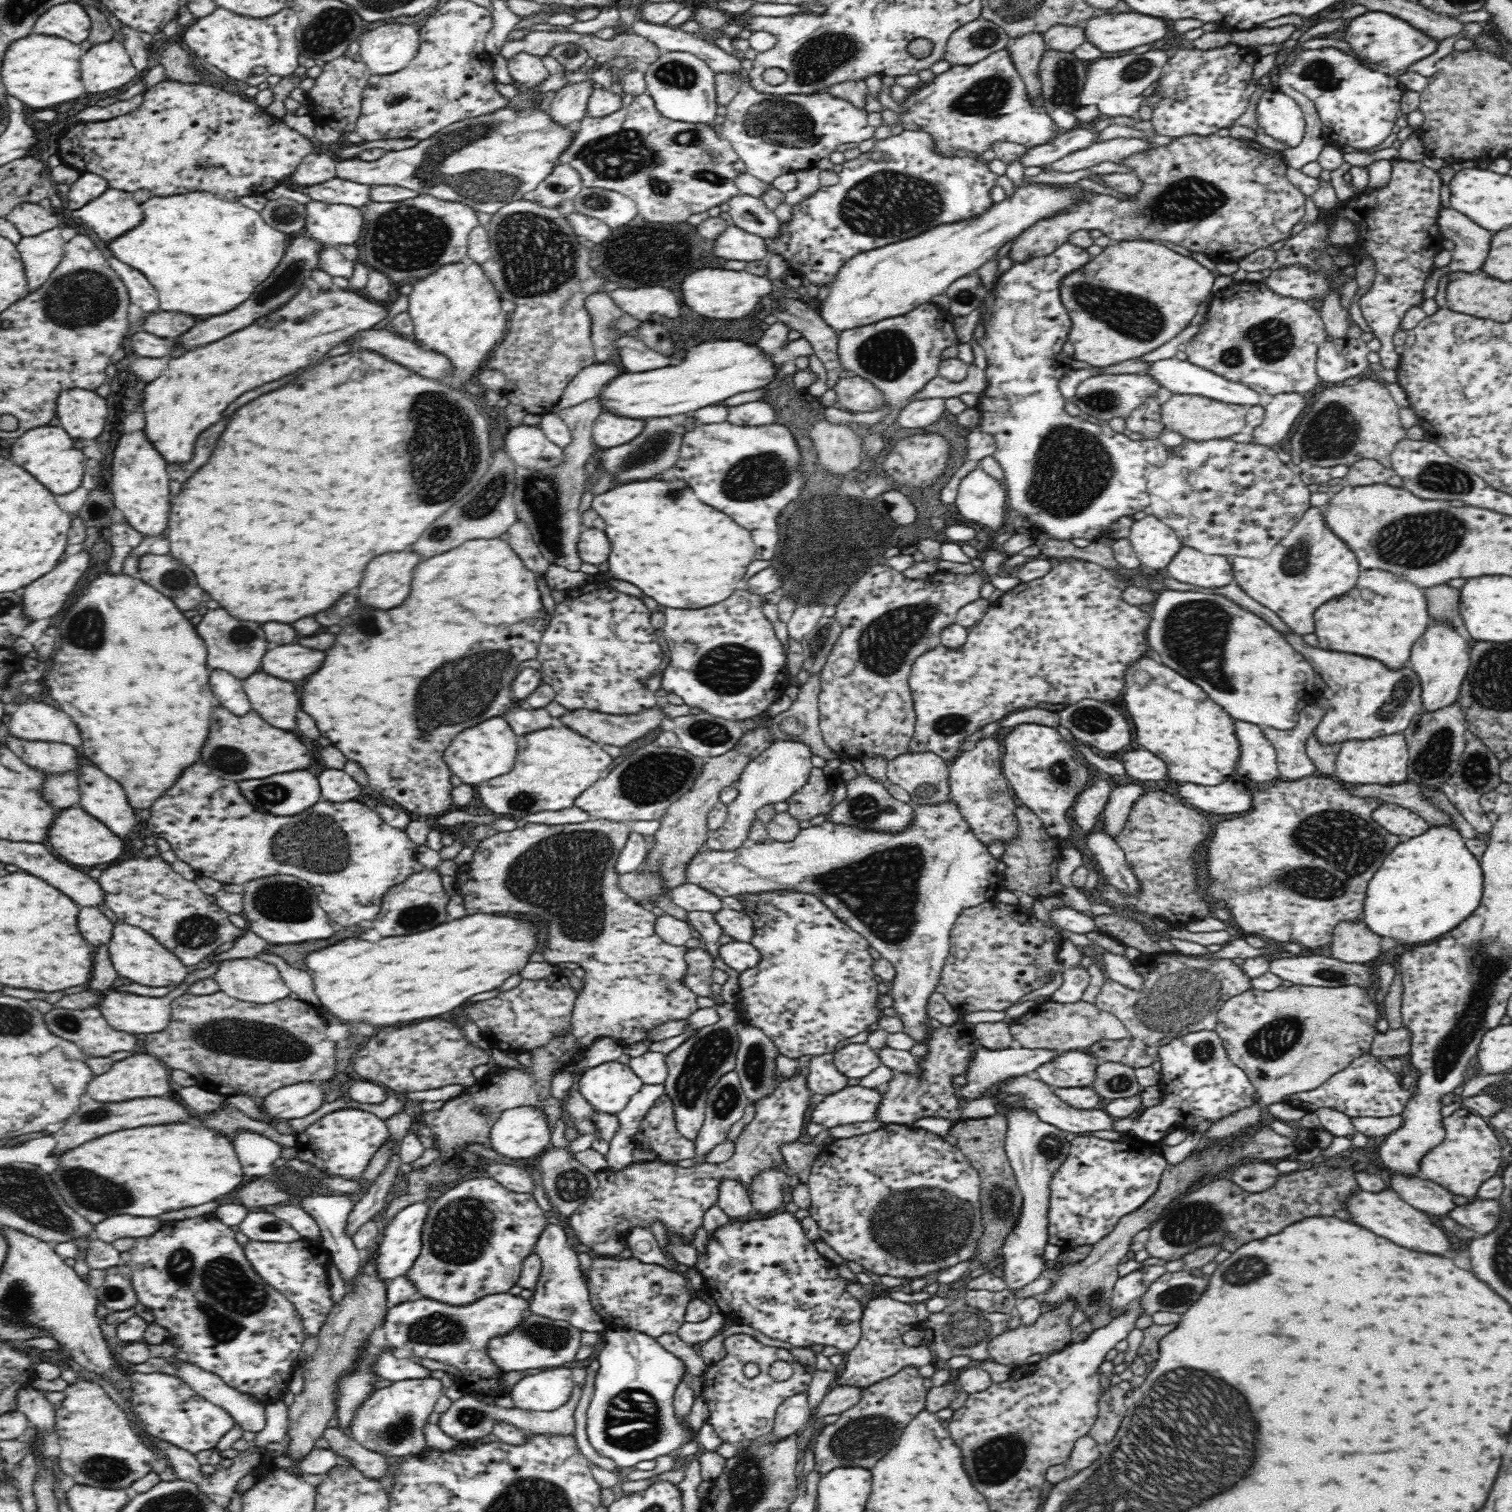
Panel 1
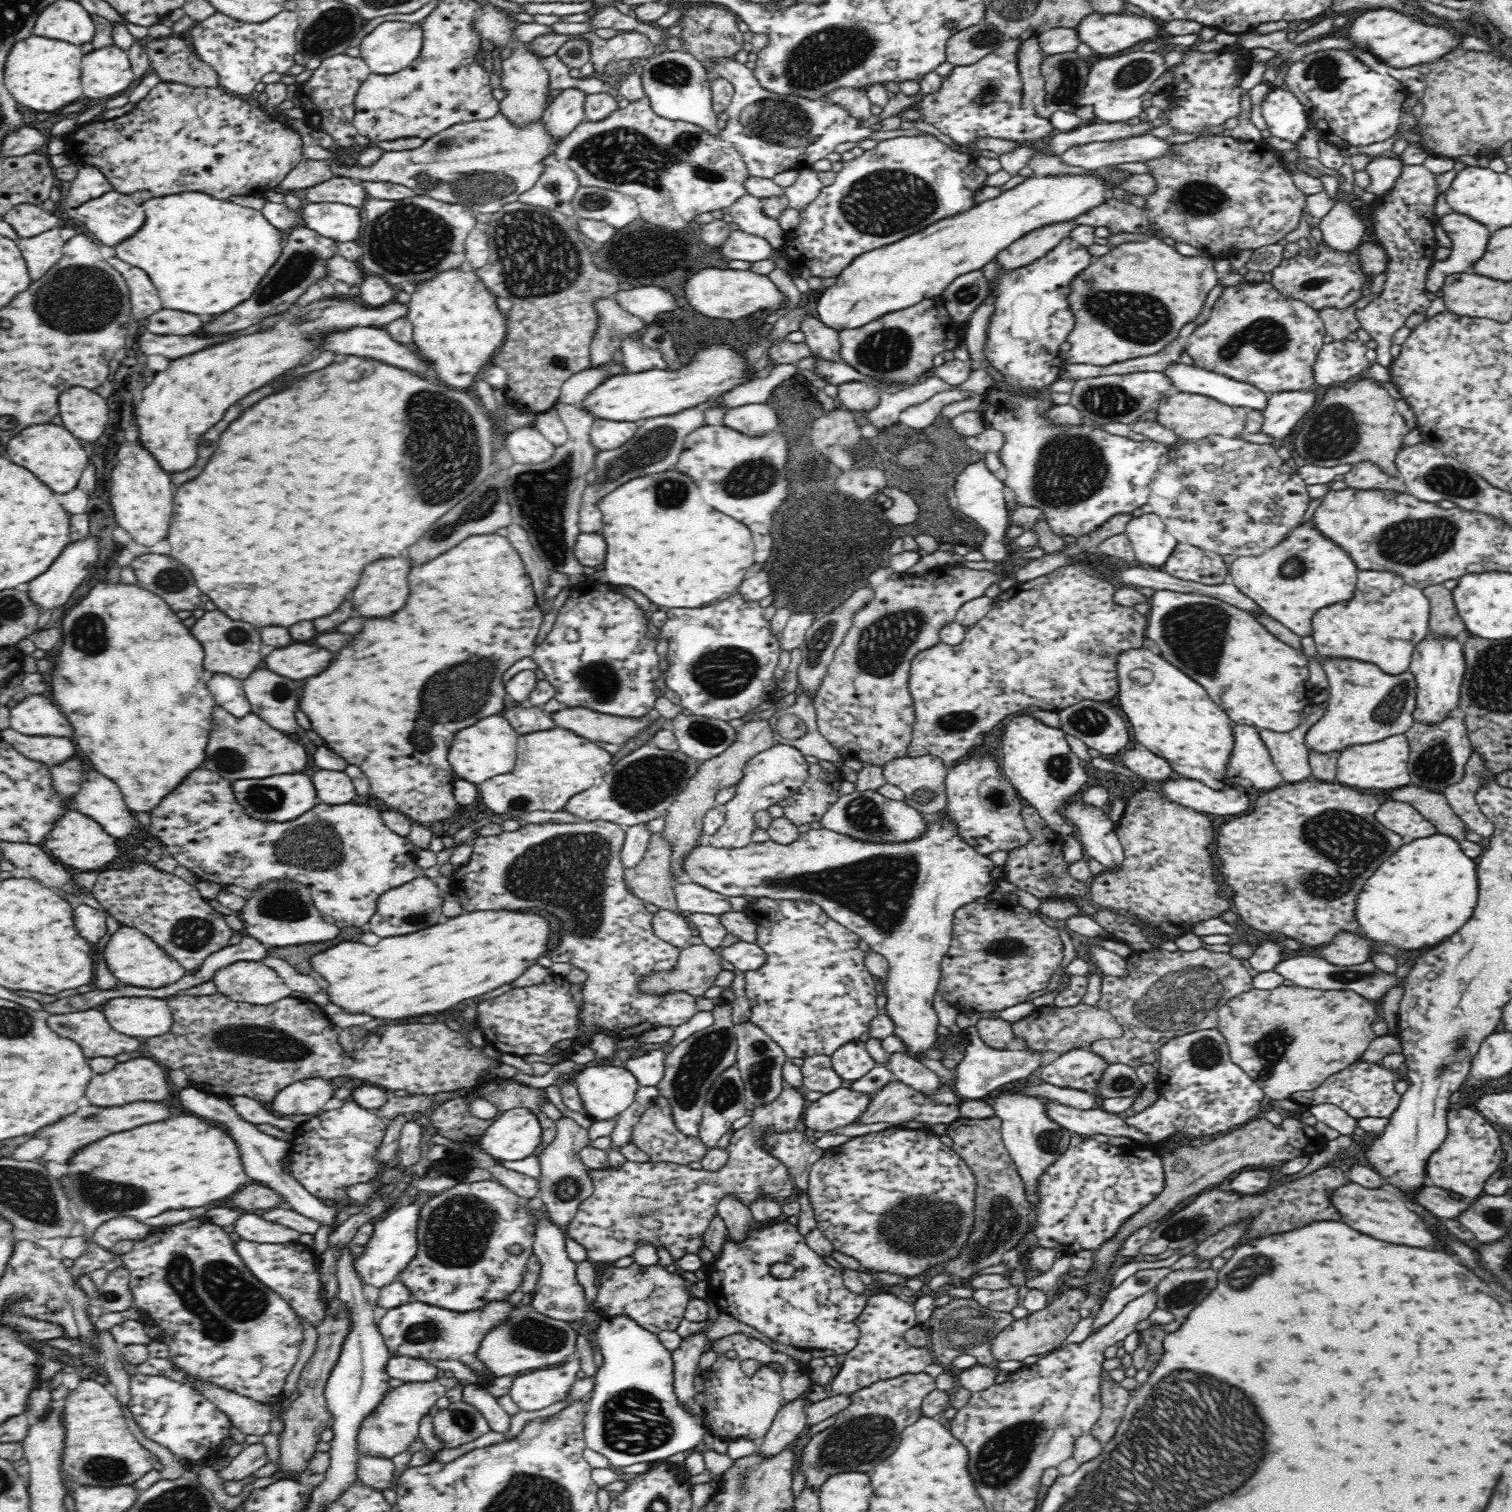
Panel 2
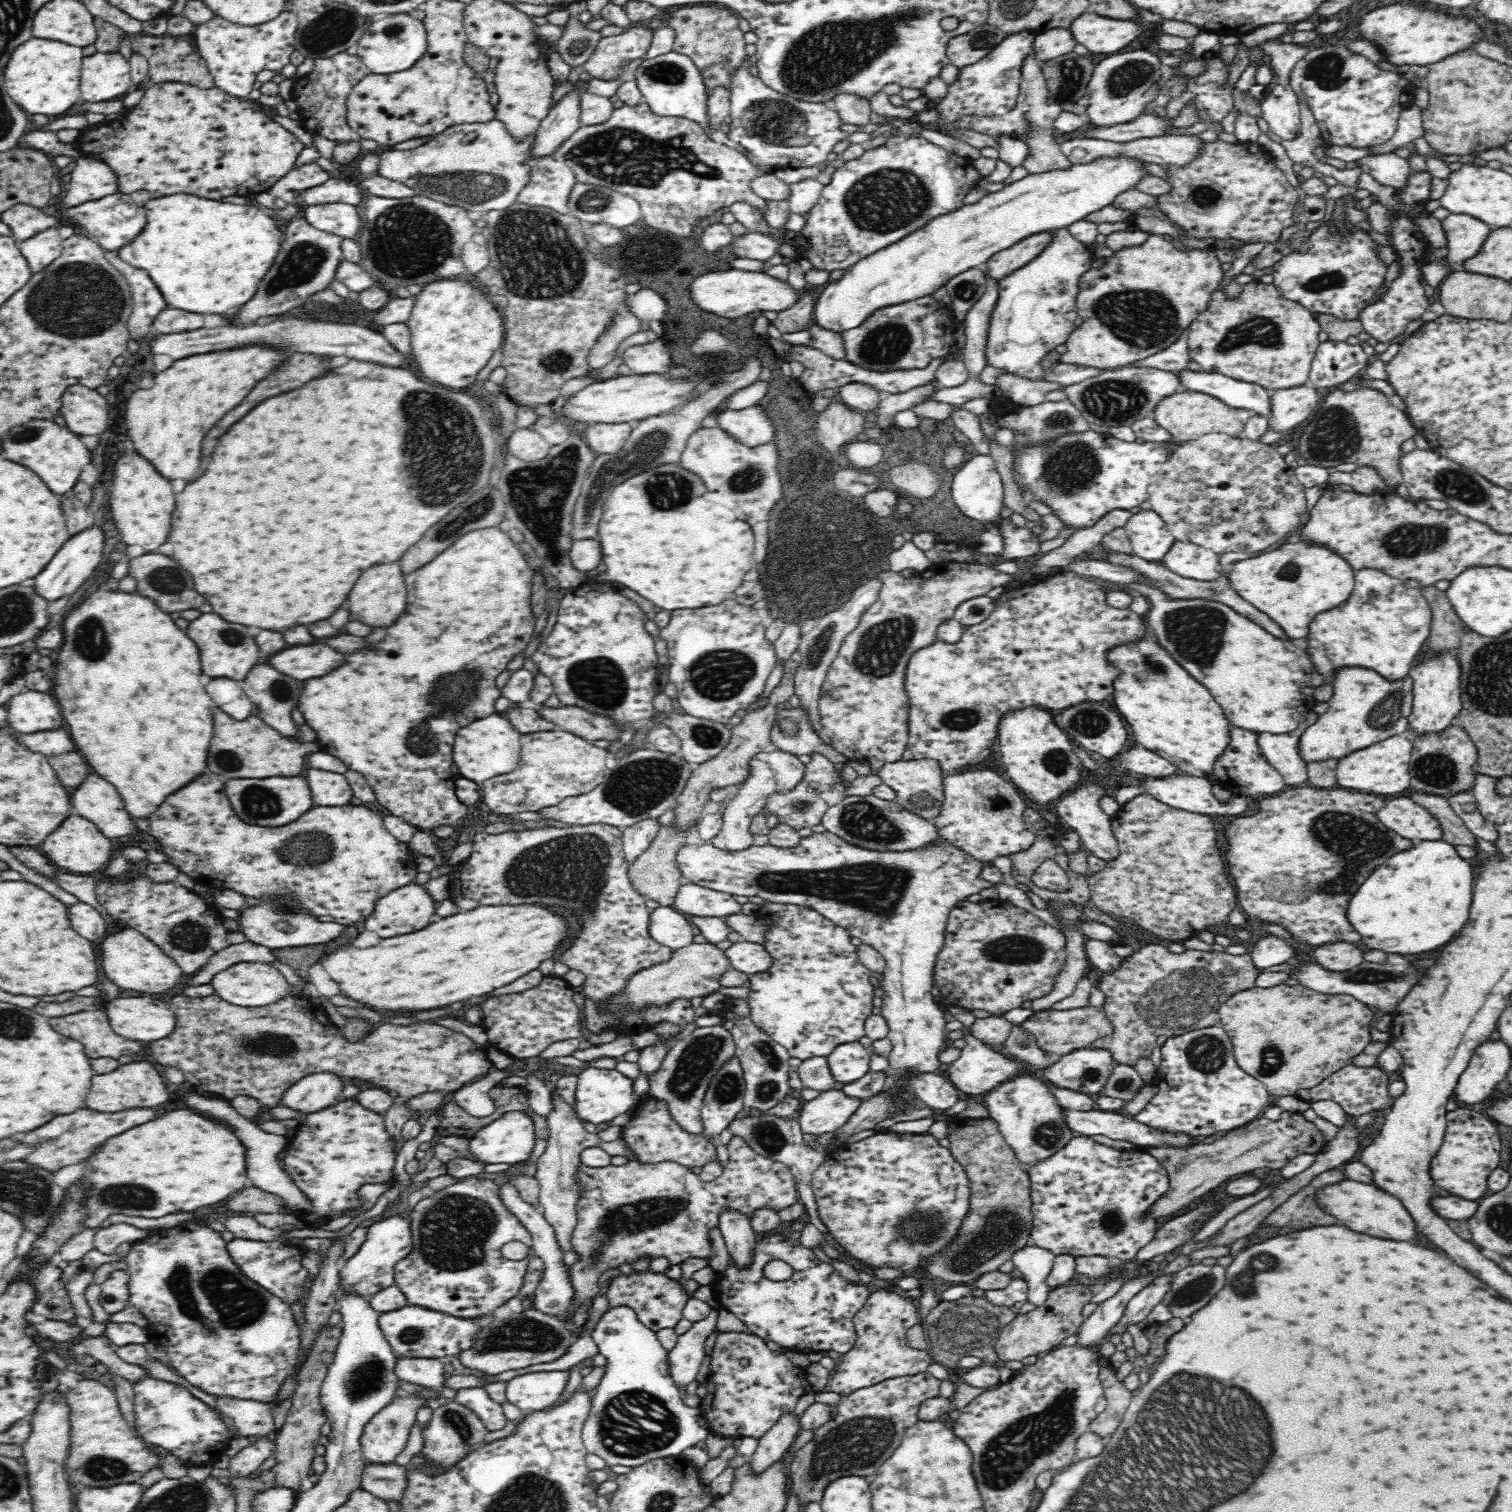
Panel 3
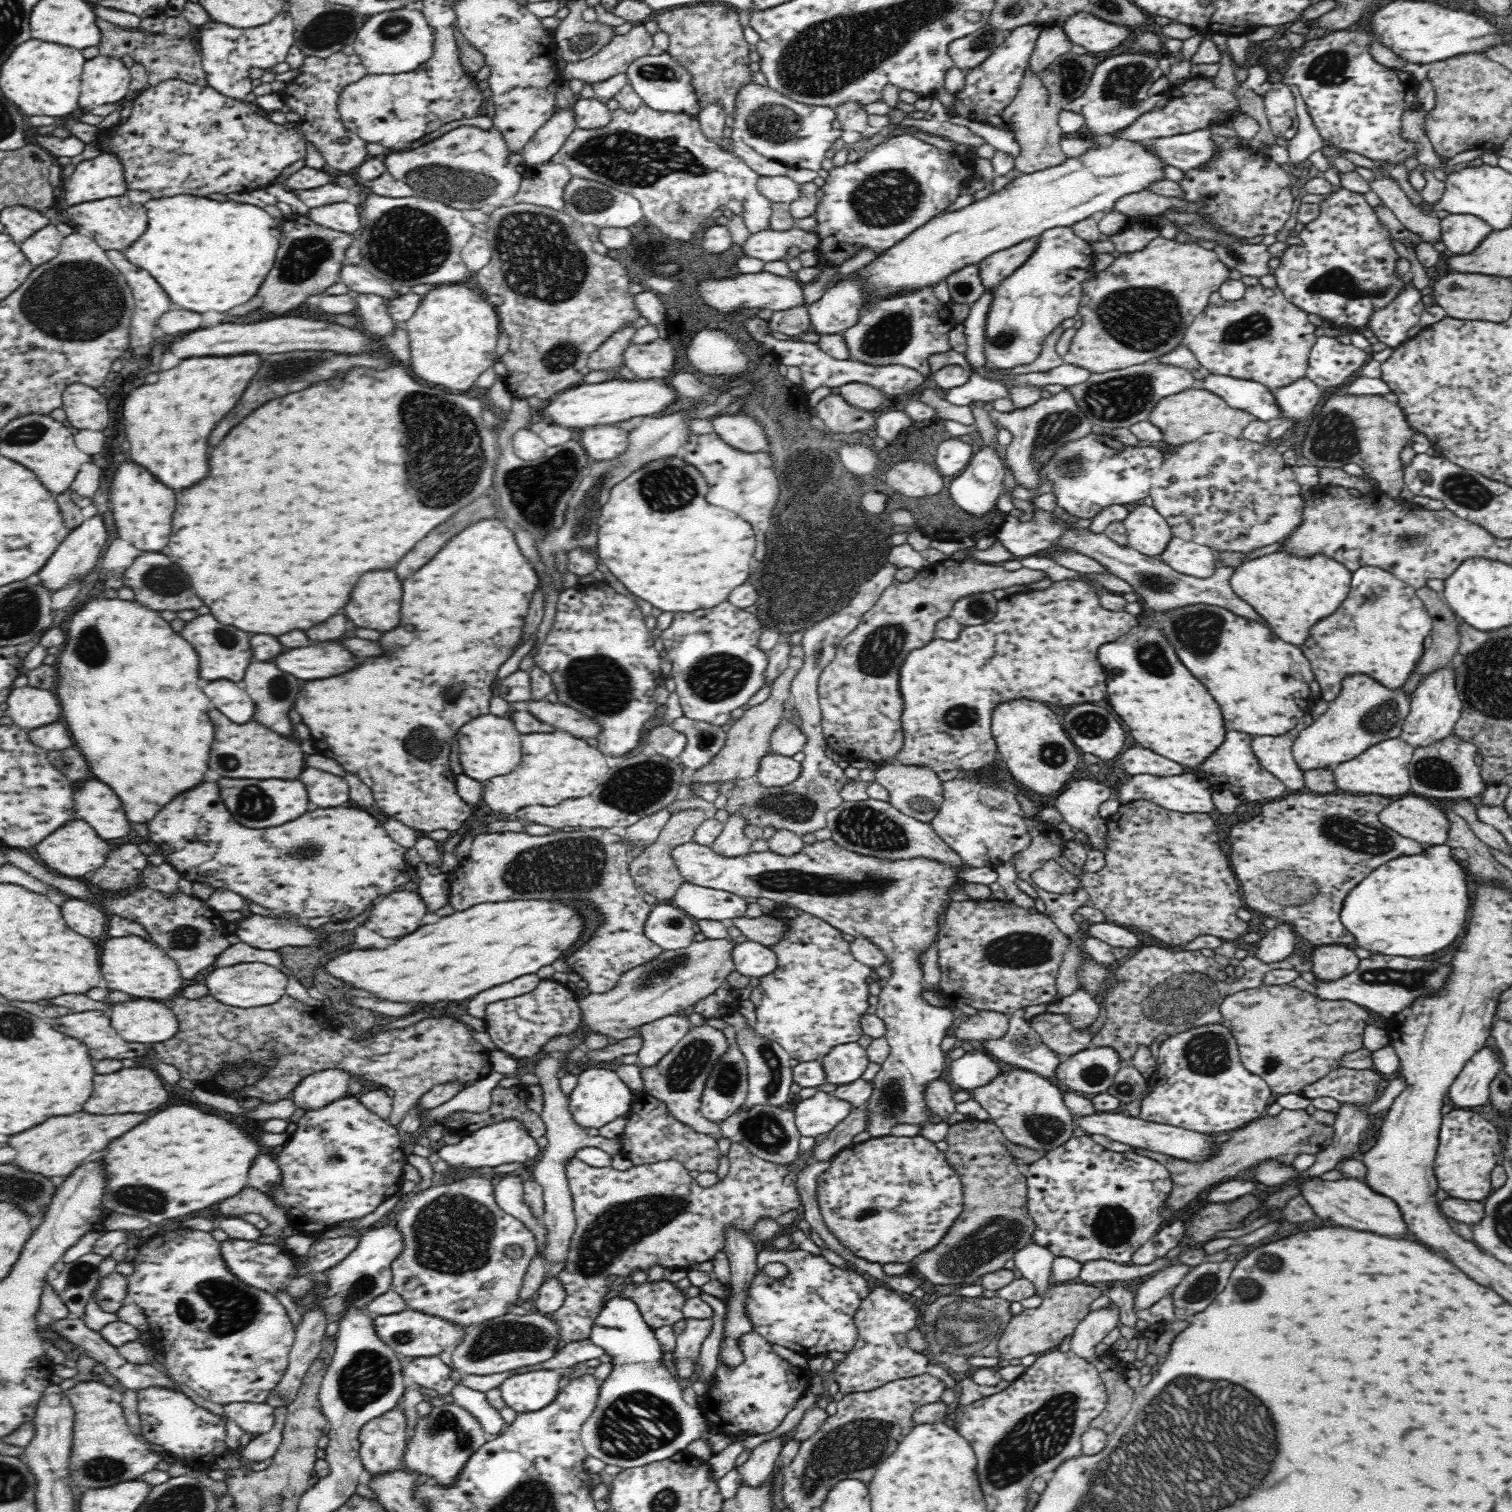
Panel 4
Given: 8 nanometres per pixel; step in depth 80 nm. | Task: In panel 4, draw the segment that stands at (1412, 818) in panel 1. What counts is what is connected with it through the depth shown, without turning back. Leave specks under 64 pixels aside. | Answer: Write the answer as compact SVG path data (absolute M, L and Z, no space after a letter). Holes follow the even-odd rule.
M1411 793L1382 810L1380 822L1404 838L1414 839L1424 846L1446 843L1450 828L1440 807L1432 805L1425 797Z

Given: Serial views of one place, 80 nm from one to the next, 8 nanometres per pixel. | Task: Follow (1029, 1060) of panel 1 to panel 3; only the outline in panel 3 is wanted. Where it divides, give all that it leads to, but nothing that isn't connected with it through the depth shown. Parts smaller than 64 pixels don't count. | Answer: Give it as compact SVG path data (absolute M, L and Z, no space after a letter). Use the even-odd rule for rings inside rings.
M967 1018L966 1027L963 1029L962 1039L966 1041L966 1046L961 1050L961 1056L950 1063L950 1068L946 1069L946 1077L951 1084L960 1092L962 1097L972 1099L972 1097L981 1096L990 1090L994 1090L1004 1082L1016 1078L1016 1076L1024 1076L1030 1072L1029 1064L1019 1058L1007 1056L1000 1052L997 1048L982 1042L982 1040L972 1035L972 1025Z

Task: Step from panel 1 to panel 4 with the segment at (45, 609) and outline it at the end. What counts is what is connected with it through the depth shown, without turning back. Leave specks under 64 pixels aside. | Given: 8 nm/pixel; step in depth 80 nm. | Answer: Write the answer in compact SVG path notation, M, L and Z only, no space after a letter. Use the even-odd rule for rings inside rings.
M99 515L90 518L90 520L84 521L82 526L78 526L60 546L58 550L52 554L52 558L48 560L48 564L38 572L40 580L44 582L44 586L48 586L48 591L51 594L66 588L70 581L82 581L86 576L88 576L97 562L100 560L100 554L102 554L102 549L106 546L106 541L108 540L108 534L106 532L106 526L104 526L104 521Z

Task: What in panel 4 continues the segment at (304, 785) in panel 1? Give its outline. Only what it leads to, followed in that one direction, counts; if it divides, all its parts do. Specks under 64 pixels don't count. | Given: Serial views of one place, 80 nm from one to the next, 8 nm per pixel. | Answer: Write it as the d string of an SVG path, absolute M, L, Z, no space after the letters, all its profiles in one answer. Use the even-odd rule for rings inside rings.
M218 780L222 800L242 826L268 828L300 818L308 810L308 794L300 780Z

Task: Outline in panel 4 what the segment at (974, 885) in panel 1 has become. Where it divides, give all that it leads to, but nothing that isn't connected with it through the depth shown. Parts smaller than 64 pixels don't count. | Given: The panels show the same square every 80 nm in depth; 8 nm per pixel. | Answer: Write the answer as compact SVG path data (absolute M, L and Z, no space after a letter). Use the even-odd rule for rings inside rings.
M831 838L806 843L802 850L796 854L778 854L769 848L764 852L754 852L742 856L724 856L712 847L702 846L696 842L685 842L672 851L672 858L679 868L685 882L706 888L724 890L726 892L744 897L768 898L778 905L792 905L808 914L813 914L842 933L855 937L868 939L874 943L882 953L885 961L890 965L890 976L881 984L878 995L878 1016L886 1024L886 1035L890 1046L890 1055L882 1062L882 1070L874 1080L874 1091L867 1103L869 1110L868 1132L872 1137L888 1136L895 1124L924 1124L921 1136L934 1143L947 1137L949 1125L930 1124L926 1114L926 1101L924 1101L925 1087L943 1078L944 1066L947 1065L946 1053L941 1044L947 1036L947 1029L955 1021L957 1012L953 1009L943 1009L928 1003L922 994L929 992L923 980L922 956L937 942L937 932L940 930L939 916L945 914L952 902L952 893L961 892L970 883L959 877L962 867L971 869L973 866L962 859L960 866L946 864L925 856L914 858L876 858L858 854L841 844L836 844Z

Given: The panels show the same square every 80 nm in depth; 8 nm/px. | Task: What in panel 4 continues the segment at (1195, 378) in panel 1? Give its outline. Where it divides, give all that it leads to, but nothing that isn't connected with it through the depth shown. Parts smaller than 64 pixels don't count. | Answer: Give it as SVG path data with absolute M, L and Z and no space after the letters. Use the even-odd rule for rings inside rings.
M1210 372L1194 382L1224 399L1232 408L1246 410L1258 420L1280 418L1273 390L1260 383Z

